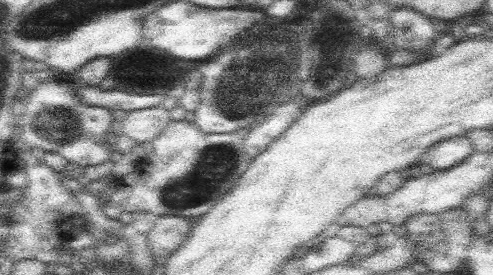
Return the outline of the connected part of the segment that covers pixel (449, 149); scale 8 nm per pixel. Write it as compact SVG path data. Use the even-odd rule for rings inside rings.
M465 134L438 142L418 160L418 164L428 164L434 170L447 170L461 164L475 150L471 139Z

